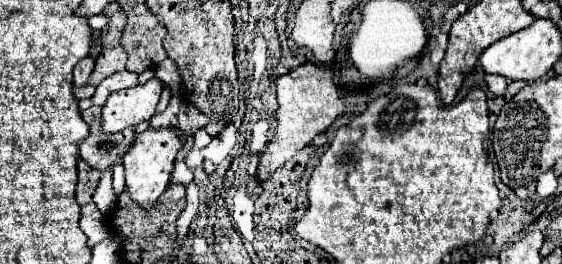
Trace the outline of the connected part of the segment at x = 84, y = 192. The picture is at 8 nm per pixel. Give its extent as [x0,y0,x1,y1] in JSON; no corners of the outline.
[77,160,101,206]

